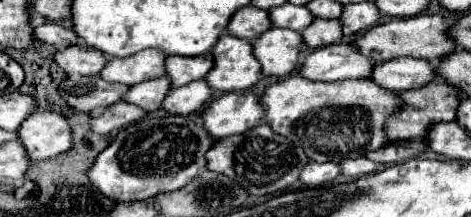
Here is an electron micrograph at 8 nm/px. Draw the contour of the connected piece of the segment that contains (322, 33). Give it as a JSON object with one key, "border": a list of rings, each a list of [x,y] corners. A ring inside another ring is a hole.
{"border":[[[313,19],[313,23],[301,31],[301,37],[307,47],[317,49],[323,45],[331,45],[343,39],[339,19]]]}

